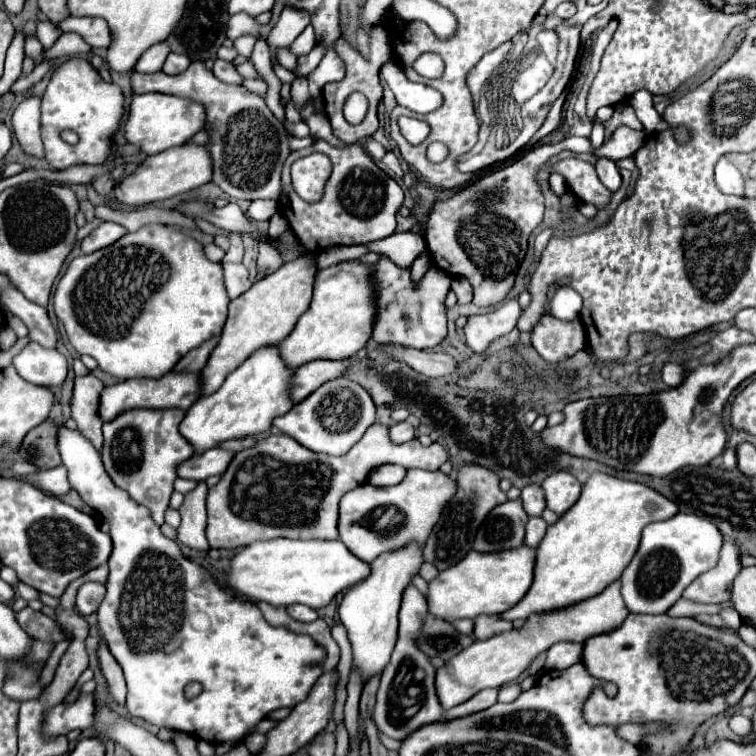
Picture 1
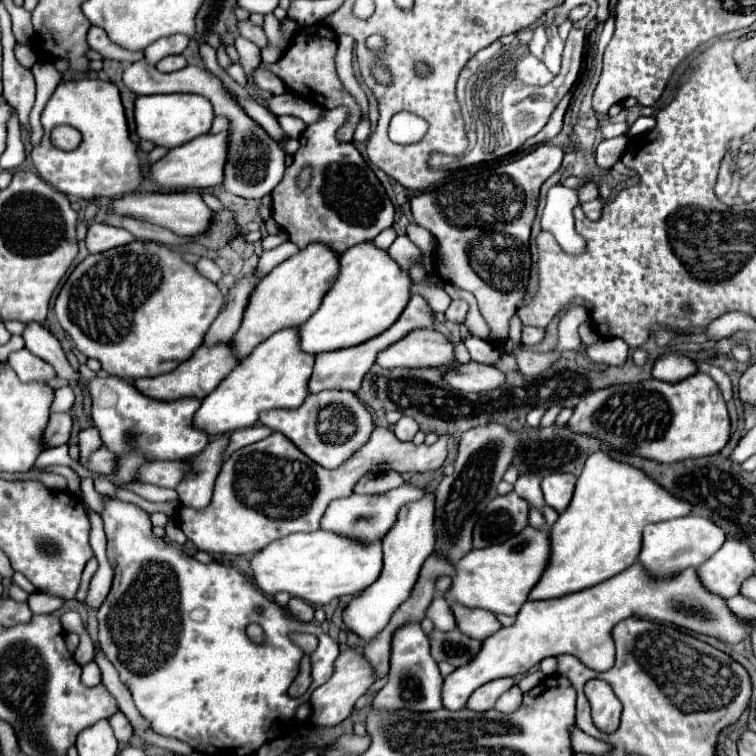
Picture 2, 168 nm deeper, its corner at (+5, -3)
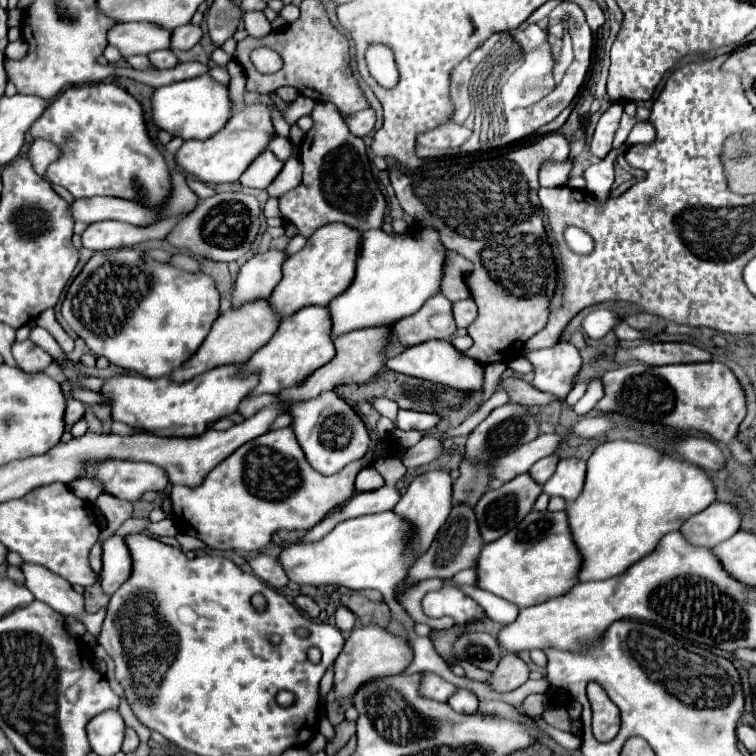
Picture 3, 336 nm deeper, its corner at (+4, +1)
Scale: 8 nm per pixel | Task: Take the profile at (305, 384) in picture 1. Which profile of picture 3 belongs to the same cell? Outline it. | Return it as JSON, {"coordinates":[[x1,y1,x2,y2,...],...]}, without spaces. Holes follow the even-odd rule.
{"coordinates":[[443,294,429,298,415,314,403,318,393,326,393,336,409,346,429,340,449,340,457,330,451,306,453,302]]}

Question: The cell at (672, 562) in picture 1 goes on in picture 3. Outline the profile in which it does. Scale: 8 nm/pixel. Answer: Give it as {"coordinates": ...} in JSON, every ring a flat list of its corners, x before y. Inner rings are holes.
{"coordinates":[[713,502,709,508,691,516,683,526,683,536,697,546,715,548,719,542,731,538,741,528,743,514,735,504]]}

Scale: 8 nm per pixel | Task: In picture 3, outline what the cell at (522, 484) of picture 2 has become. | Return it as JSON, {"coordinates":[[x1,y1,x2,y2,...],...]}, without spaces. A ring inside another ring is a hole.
{"coordinates":[[551,454,551,456,547,456,547,458,541,458,537,464,533,464,533,468,529,470,529,474,531,474,539,484,545,484,545,482,553,476,553,472,555,472,555,468,557,468,557,462,559,462,559,456,555,456,555,454]]}

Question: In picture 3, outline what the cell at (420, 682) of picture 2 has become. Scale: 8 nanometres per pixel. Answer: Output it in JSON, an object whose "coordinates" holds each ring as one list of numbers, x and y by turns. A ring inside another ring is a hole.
{"coordinates":[[425,672,423,676,423,682,421,682,421,694,423,696,429,696,437,702,447,702,453,694,455,694,455,686,445,682,441,676,437,674,431,674,431,672]]}

